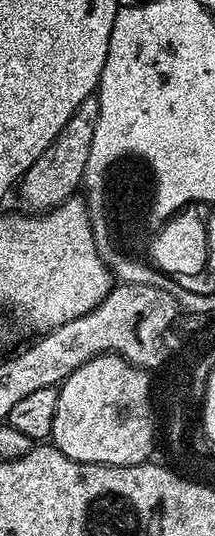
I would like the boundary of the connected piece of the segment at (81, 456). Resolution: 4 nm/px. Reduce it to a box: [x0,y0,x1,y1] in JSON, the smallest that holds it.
[50,354,158,466]

